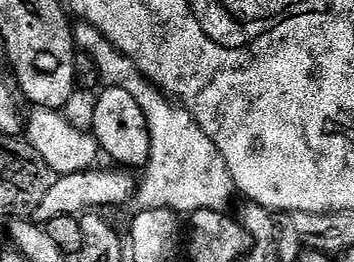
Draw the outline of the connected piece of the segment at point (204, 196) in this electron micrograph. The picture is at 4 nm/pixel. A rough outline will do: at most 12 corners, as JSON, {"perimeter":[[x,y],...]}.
{"perimeter":[[73,23],[102,84],[149,130],[143,211],[207,213],[235,195],[219,149],[107,36]]}

